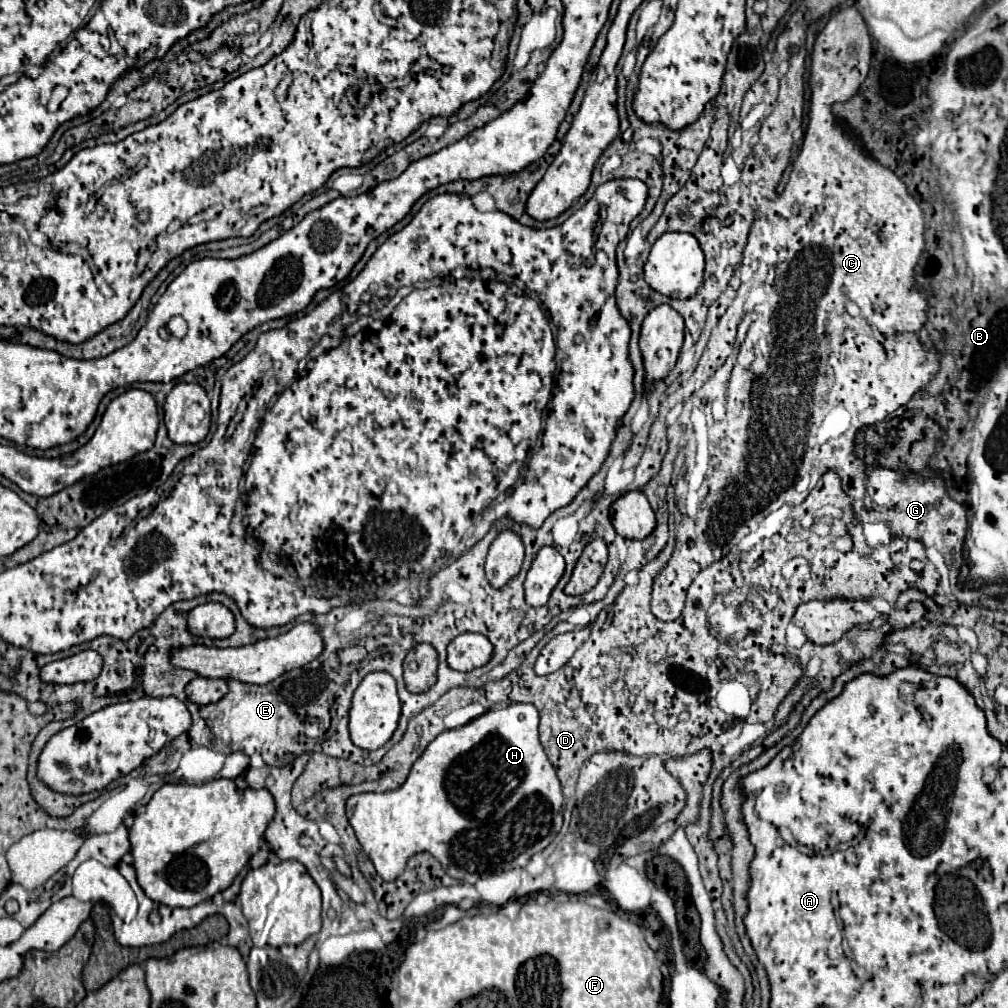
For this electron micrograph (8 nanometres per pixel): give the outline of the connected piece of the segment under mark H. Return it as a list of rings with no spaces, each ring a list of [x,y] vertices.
[[[514,702],[514,704],[506,704],[506,706],[498,708],[498,710],[488,710],[488,712],[484,712],[478,718],[474,718],[472,722],[468,722],[462,728],[444,730],[442,734],[438,734],[426,746],[426,750],[422,752],[422,756],[414,762],[414,766],[412,766],[406,782],[400,788],[390,790],[390,792],[382,792],[382,794],[354,794],[354,796],[350,796],[348,802],[346,802],[346,816],[348,816],[352,828],[354,828],[356,836],[358,836],[358,842],[362,844],[364,852],[372,860],[376,872],[386,882],[396,880],[404,872],[406,862],[408,862],[410,856],[414,856],[418,852],[430,852],[444,866],[444,870],[448,872],[448,876],[452,876],[452,878],[456,878],[460,882],[474,884],[482,876],[500,872],[506,864],[510,864],[510,866],[524,866],[526,860],[532,854],[542,852],[554,840],[554,836],[560,832],[560,826],[562,826],[562,806],[564,806],[564,796],[562,796],[560,780],[558,780],[556,770],[550,764],[550,760],[546,758],[546,754],[542,750],[542,744],[538,740],[538,710],[532,704],[518,704],[518,702]]]

